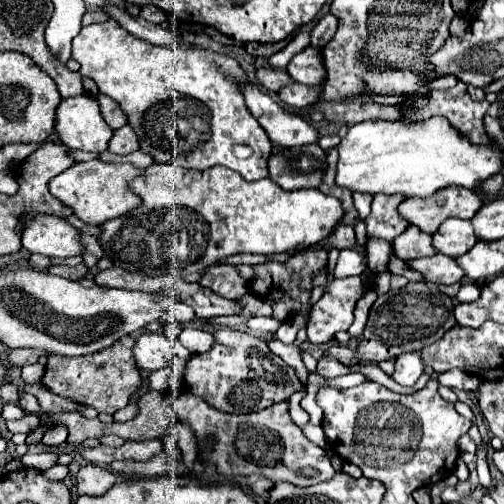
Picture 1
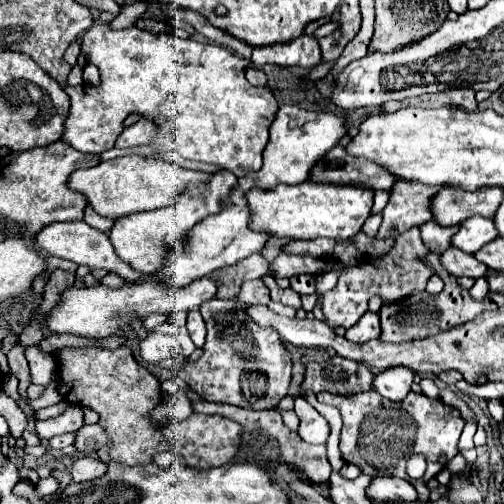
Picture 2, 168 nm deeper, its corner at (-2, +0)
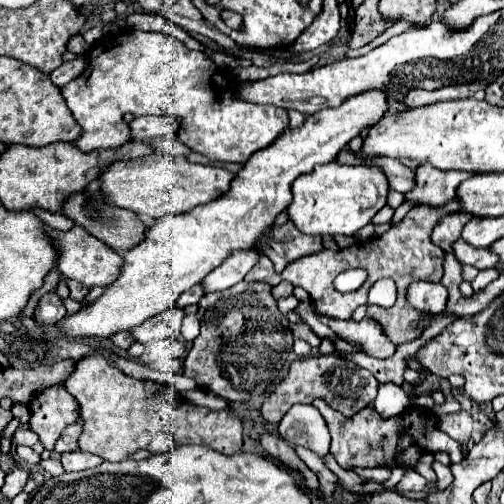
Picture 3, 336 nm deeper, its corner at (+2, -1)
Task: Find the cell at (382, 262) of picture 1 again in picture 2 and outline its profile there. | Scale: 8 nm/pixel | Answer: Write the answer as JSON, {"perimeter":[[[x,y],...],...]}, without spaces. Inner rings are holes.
{"perimeter":[[[376,213],[376,215],[372,215],[372,217],[364,223],[364,229],[362,229],[362,231],[364,231],[368,237],[374,237],[374,235],[378,233],[380,223],[382,223],[382,213]]]}

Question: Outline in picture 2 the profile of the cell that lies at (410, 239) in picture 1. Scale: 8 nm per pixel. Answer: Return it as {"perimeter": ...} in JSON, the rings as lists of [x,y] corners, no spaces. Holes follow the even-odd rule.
{"perimeter":[[[428,221],[424,225],[420,225],[422,229],[422,241],[424,245],[428,245],[428,249],[432,253],[444,253],[450,245],[452,245],[452,237],[456,235],[456,227],[442,227],[436,221]]]}

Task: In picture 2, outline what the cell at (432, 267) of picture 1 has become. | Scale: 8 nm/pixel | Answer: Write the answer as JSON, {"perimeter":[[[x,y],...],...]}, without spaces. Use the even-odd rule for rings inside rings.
{"perimeter":[[[448,247],[442,253],[442,265],[448,269],[448,273],[456,277],[484,277],[488,273],[488,267],[480,263],[474,255],[460,251],[458,247]]]}

